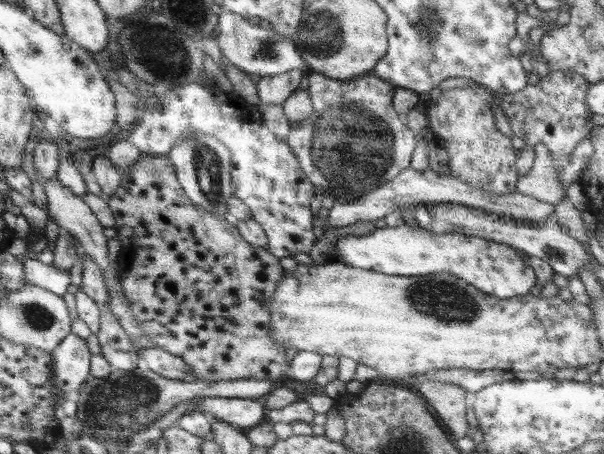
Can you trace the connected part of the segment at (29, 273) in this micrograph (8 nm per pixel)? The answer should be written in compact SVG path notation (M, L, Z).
M28 258L23 261L23 277L25 283L48 289L57 295L65 295L65 289L71 283L70 271L54 268L38 260Z

